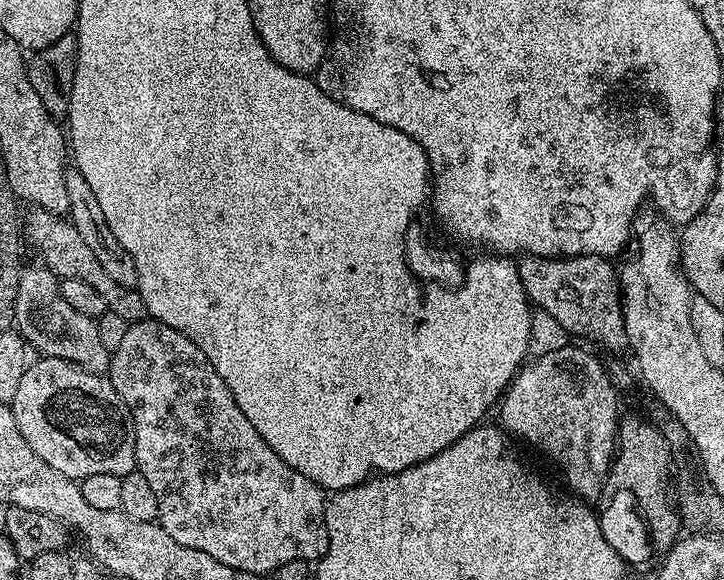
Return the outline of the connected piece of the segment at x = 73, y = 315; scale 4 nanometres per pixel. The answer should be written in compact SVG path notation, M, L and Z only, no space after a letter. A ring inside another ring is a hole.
M35 267L23 269L17 286L14 324L20 336L44 356L68 360L87 372L107 373L110 348L104 345L99 326L60 293L61 281L50 269Z

